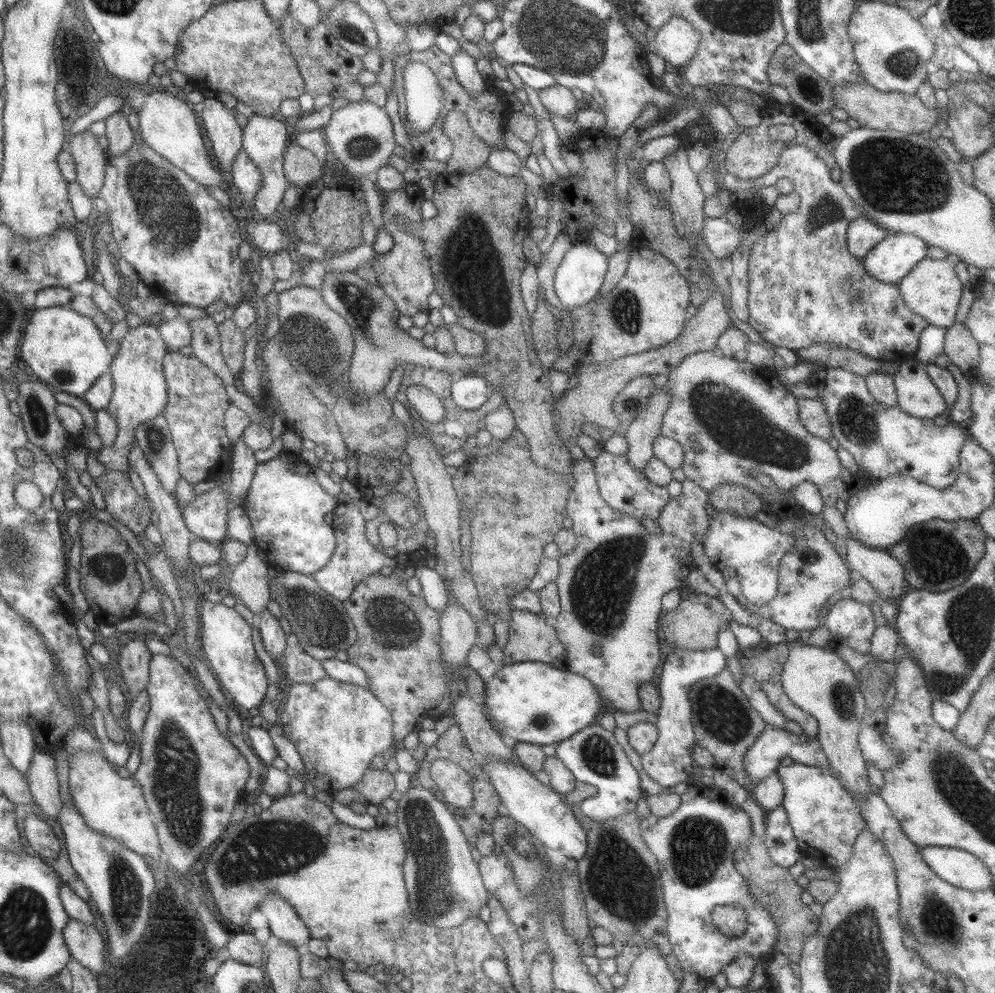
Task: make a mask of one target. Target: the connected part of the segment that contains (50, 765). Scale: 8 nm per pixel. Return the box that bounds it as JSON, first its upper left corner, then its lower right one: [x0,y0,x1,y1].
[26,747,62,821]

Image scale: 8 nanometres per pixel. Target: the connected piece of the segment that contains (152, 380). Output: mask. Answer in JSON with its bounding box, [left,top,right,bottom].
[98,322,168,478]

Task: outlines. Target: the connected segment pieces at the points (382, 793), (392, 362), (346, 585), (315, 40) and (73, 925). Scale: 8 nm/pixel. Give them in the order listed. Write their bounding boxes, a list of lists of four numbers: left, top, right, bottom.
[[351,767,395,805],[318,271,487,397],[311,501,404,603],[277,6,364,111],[62,919,108,976]]

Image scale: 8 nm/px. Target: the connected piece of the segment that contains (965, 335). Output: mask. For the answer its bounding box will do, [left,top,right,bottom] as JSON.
[943,322,979,372]

